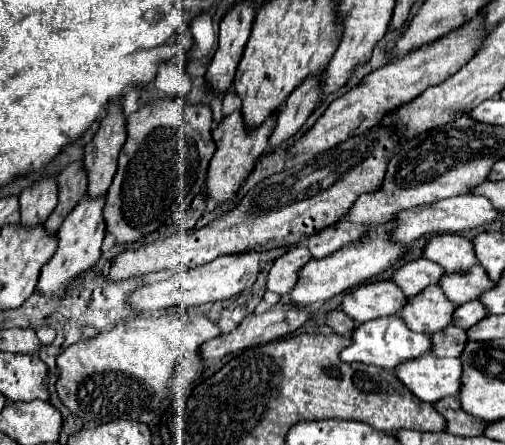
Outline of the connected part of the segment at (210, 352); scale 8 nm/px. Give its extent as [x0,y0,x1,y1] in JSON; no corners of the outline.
[199,302,311,360]

